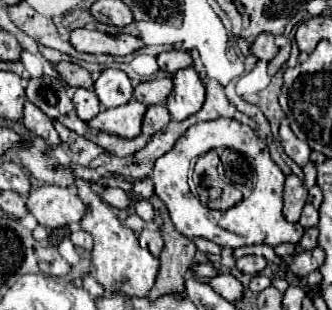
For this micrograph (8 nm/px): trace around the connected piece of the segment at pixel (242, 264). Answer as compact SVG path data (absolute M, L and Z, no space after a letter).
M247 255L247 257L237 259L237 263L235 263L235 265L237 265L237 269L239 269L239 271L255 275L255 273L261 273L261 271L265 269L267 259L265 259L265 257L257 257L257 255Z

